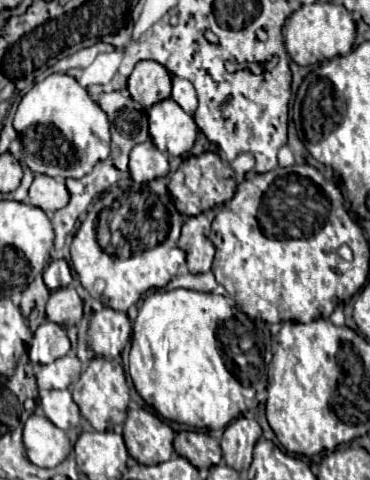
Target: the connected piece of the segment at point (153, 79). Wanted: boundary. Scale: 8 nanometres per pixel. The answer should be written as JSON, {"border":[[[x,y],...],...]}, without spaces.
{"border":[[[139,61],[127,81],[131,97],[145,109],[169,99],[171,95],[171,75],[157,61]]]}

